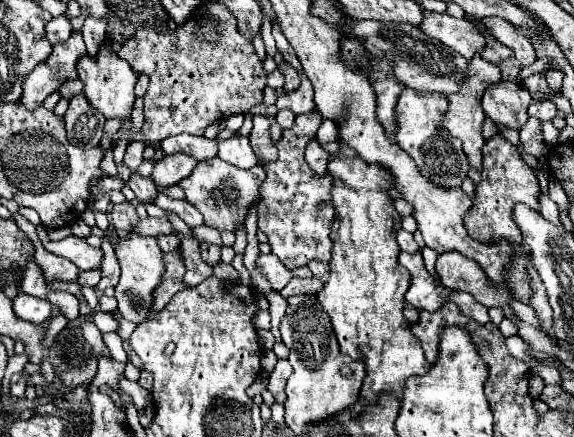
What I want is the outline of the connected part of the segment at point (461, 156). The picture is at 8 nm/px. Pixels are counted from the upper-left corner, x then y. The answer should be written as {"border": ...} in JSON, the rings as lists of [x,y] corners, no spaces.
{"border":[[[415,89],[403,91],[403,95],[397,101],[397,121],[399,121],[399,131],[397,131],[397,143],[403,151],[409,153],[409,157],[417,163],[421,175],[429,179],[431,183],[447,189],[461,187],[463,179],[467,179],[469,163],[467,155],[463,153],[460,139],[452,137],[441,127],[443,117],[447,113],[447,99],[445,95],[439,93],[423,93]]]}

